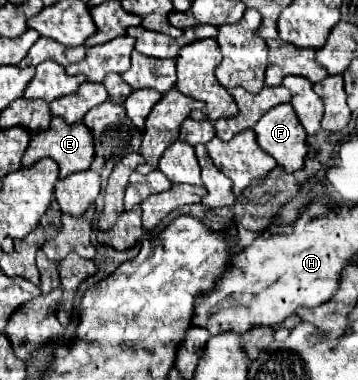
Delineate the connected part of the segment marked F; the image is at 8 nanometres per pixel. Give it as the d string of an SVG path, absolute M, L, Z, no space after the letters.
M279 104L255 124L259 146L271 154L287 172L301 170L309 152L307 132L301 128L291 104Z

